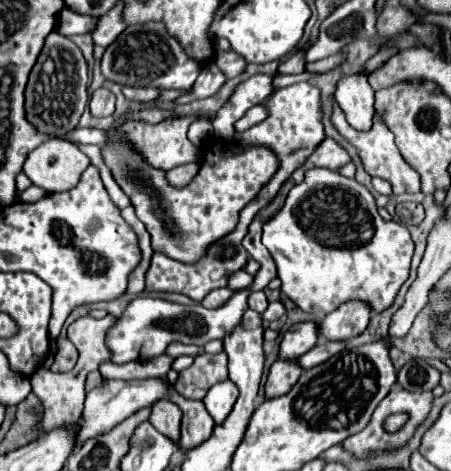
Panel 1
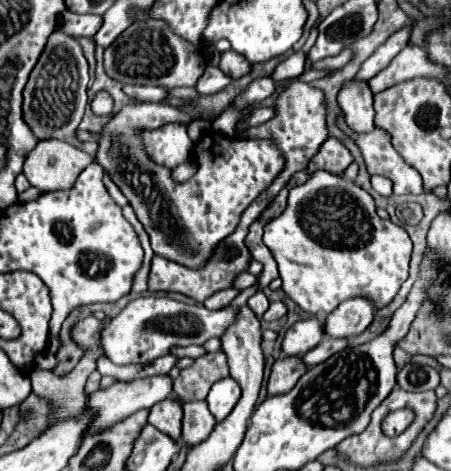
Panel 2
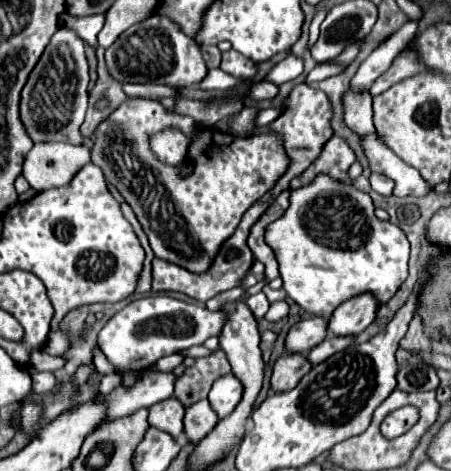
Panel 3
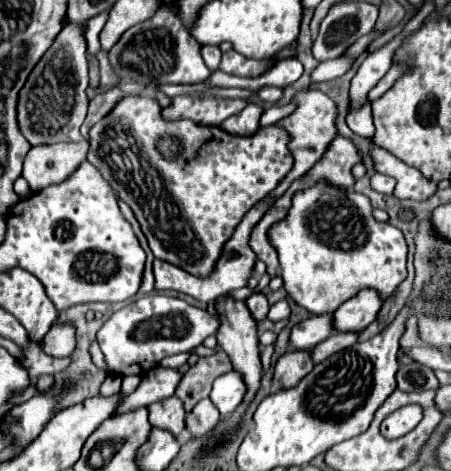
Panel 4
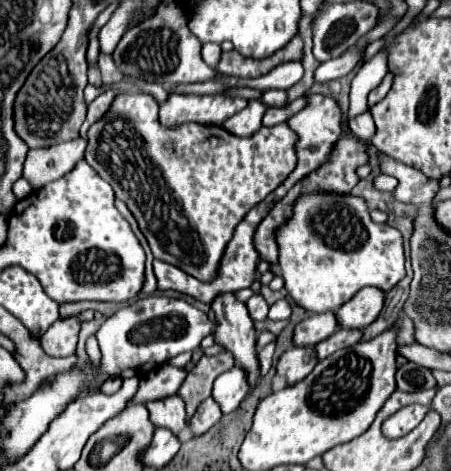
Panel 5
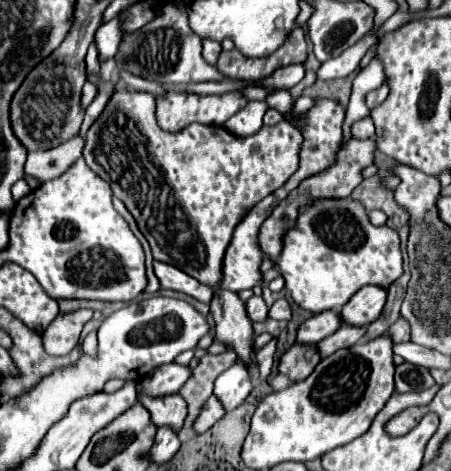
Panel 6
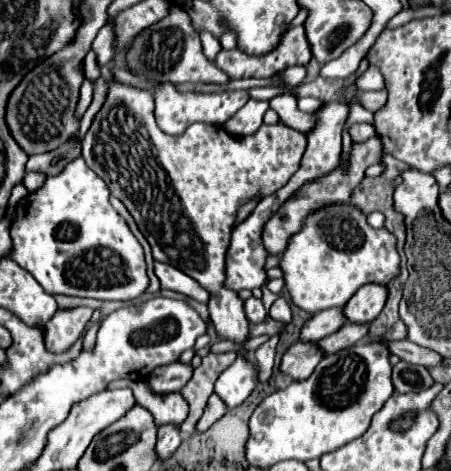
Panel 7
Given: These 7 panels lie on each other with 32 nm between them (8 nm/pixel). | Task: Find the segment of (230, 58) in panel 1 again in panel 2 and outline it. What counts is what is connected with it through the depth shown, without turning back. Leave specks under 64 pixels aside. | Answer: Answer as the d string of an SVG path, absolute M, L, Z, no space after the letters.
M232 50L220 54L218 68L230 78L240 78L250 72L250 64L244 60L244 56L240 56L238 52L232 52Z

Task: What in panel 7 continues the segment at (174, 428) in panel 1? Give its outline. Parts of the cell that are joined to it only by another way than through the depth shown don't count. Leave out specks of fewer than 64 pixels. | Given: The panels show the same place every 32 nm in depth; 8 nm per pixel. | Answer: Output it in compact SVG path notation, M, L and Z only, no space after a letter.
M114 380L112 384L108 384L108 388L126 388L126 386L134 390L136 402L152 414L156 426L164 426L164 424L180 426L186 420L188 404L178 392L152 394L144 382L128 382L128 380Z

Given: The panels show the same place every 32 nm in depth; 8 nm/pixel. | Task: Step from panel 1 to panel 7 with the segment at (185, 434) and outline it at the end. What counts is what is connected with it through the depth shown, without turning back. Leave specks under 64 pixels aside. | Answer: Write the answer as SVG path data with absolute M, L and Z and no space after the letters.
M212 394L210 400L208 400L208 404L206 404L206 408L204 408L202 418L196 422L196 432L204 432L204 430L208 430L208 428L210 428L216 420L220 420L224 414L226 414L224 402L222 402L216 394Z

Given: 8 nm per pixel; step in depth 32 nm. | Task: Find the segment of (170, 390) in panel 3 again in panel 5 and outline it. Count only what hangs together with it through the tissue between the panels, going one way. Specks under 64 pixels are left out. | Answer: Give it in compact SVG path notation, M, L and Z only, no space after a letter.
M160 366L148 372L148 376L142 378L138 392L132 396L130 404L146 404L150 400L162 400L166 396L176 394L180 384L184 382L186 370L176 366Z

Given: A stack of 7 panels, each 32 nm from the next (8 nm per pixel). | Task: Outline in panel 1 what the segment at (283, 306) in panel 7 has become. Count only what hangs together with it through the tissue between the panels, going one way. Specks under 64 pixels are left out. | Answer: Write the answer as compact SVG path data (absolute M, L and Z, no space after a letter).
M270 302L268 308L266 308L266 312L262 314L262 318L270 322L270 320L278 320L282 314L284 314L284 306L282 306L282 302Z

